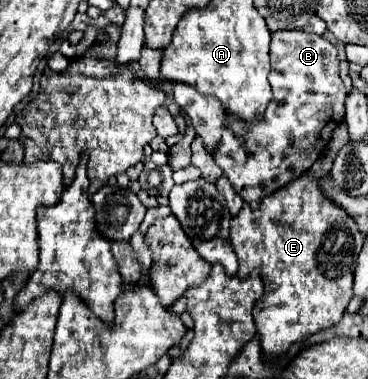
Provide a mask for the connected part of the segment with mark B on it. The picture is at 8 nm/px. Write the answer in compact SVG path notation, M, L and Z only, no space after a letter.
M306 31L272 33L270 63L272 63L270 85L272 85L274 99L266 107L266 113L262 115L260 121L240 121L232 115L226 115L214 97L200 95L194 87L184 83L174 85L174 99L190 117L190 123L196 129L196 135L202 137L204 141L204 149L212 153L216 165L224 171L224 175L228 177L236 193L252 209L258 207L260 199L288 185L292 179L300 177L322 155L322 151L328 147L328 141L332 139L334 127L340 123L344 115L344 99L346 99L346 89L338 73L338 63L340 63L338 51L330 41L326 41L320 35L306 33Z

